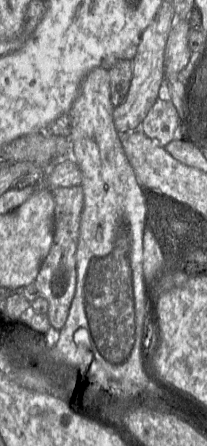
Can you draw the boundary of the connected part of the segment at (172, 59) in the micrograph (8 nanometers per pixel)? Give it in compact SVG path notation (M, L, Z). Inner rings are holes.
M174 17L165 48L165 80L176 82L179 73L188 65L191 50L188 45L190 26L186 19Z

